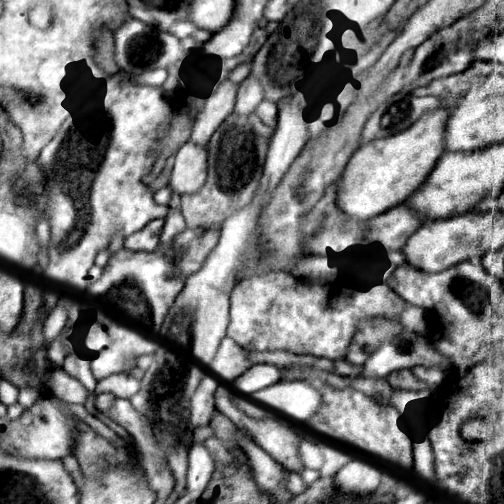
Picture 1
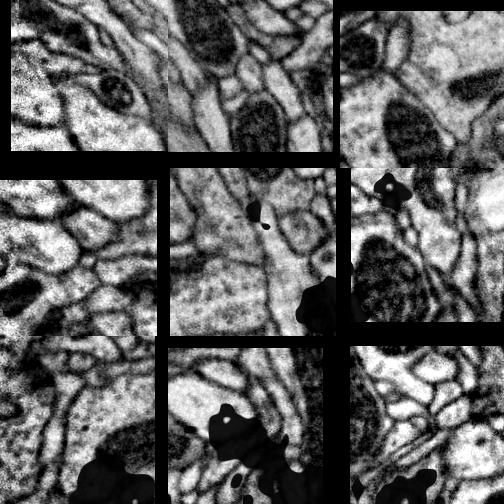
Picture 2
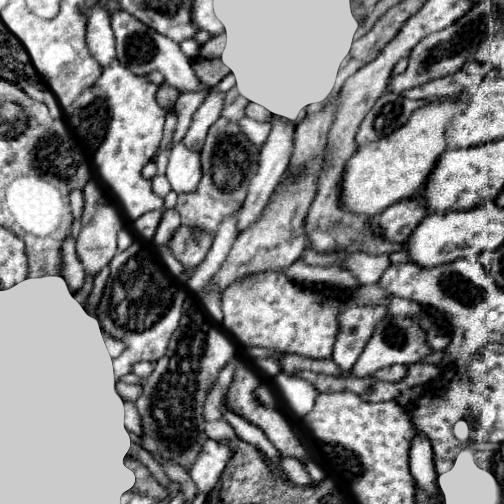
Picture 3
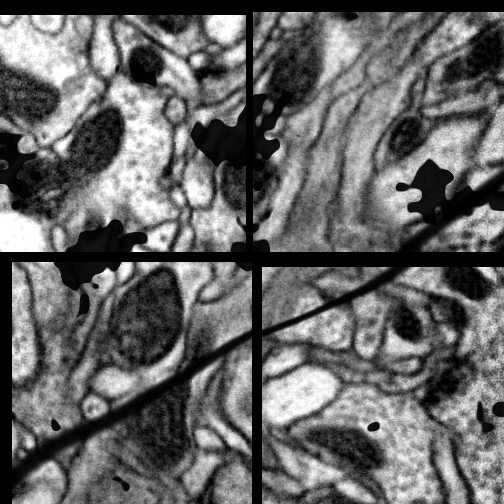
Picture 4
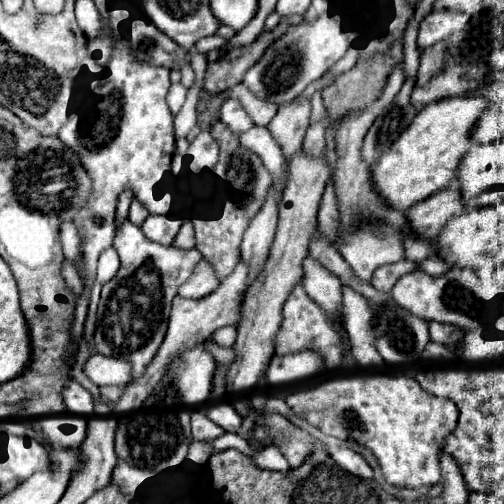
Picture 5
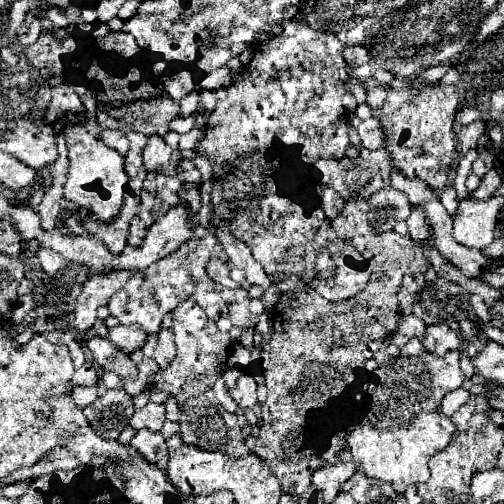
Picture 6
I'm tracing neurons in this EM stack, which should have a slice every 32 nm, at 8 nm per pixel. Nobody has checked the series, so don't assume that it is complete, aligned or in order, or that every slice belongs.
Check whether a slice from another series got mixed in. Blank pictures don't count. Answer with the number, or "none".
6

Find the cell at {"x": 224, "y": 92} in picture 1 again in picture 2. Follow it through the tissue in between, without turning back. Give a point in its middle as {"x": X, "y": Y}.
{"x": 277, "y": 82}

